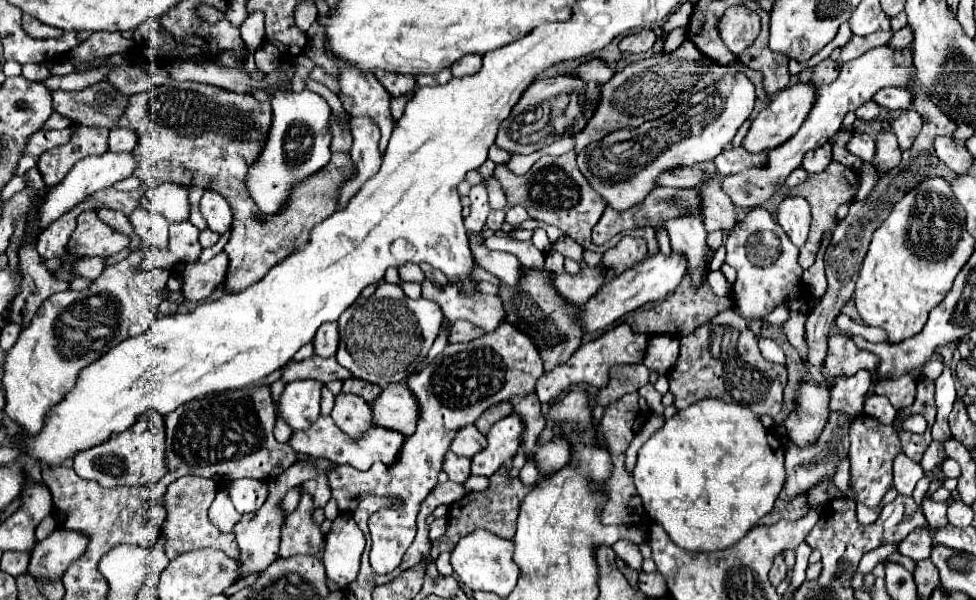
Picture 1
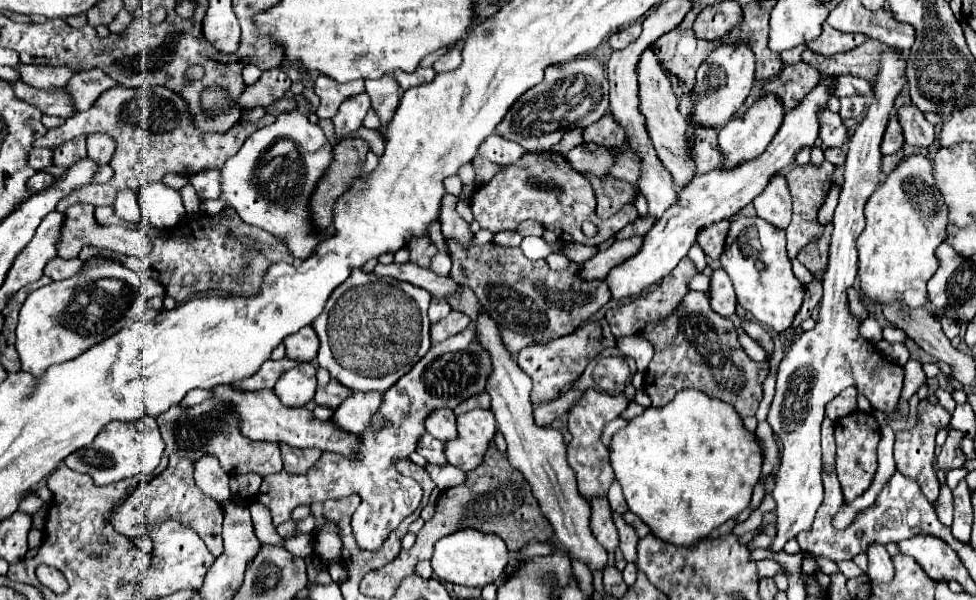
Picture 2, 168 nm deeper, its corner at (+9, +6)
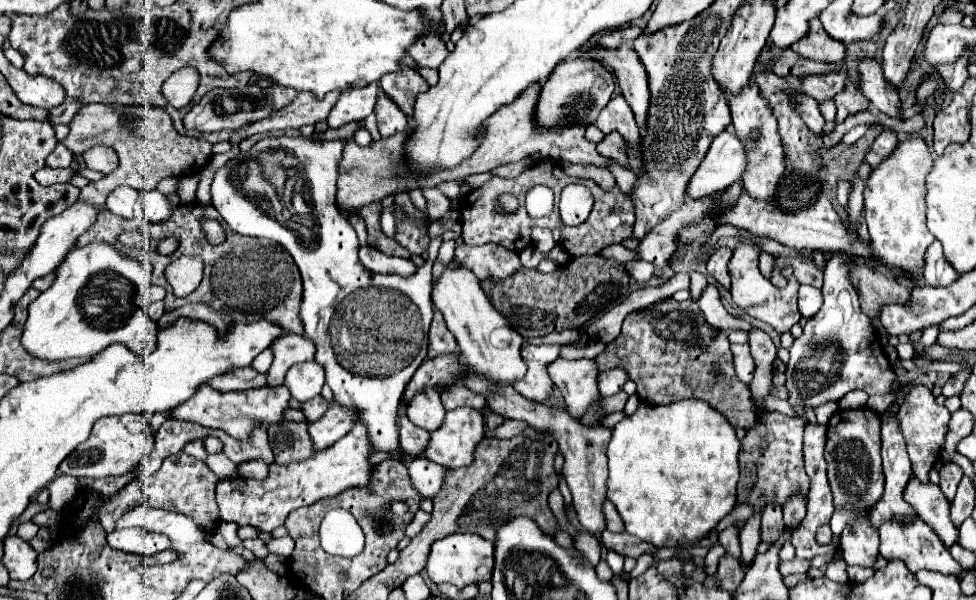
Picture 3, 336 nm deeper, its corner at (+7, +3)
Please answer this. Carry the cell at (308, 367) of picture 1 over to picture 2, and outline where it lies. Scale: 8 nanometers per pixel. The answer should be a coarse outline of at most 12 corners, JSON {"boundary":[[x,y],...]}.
{"boundary":[[293,359],[265,361],[245,381],[233,383],[241,391],[273,389],[275,381],[295,365]]}

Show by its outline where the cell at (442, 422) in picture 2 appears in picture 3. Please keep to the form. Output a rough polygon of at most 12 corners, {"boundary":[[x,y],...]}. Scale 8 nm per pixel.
{"boundary":[[423,388],[405,404],[407,418],[433,432],[445,408],[435,388]]}

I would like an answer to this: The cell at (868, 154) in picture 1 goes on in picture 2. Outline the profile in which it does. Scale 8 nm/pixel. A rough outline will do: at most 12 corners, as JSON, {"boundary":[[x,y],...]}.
{"boundary":[[821,113],[825,147],[847,147],[849,131],[837,113]]}

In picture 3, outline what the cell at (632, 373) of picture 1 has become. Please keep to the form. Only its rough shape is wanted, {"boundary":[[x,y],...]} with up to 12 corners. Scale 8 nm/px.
{"boundary":[[505,420],[487,438],[511,438],[527,428],[525,422]]}

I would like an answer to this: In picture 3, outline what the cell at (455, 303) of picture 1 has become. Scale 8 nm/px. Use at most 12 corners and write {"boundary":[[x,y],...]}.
{"boundary":[[371,246],[359,248],[361,264],[379,274],[409,276],[415,264]]}

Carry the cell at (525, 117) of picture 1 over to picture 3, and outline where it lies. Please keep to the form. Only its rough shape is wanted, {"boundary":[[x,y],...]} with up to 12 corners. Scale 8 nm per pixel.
{"boundary":[[591,58],[561,62],[537,102],[537,124],[593,124],[613,74]]}

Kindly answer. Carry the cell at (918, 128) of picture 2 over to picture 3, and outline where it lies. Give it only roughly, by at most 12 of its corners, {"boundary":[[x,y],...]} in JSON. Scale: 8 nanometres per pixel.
{"boundary":[[875,58],[857,64],[863,96],[883,114],[899,118],[895,86]]}

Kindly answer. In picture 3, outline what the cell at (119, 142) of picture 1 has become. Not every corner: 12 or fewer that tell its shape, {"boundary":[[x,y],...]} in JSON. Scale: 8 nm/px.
{"boundary":[[107,146],[83,154],[87,168],[109,174],[117,168],[117,154]]}

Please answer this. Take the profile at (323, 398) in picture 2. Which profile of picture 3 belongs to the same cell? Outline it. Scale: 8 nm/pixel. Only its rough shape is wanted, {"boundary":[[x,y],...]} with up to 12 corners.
{"boundary":[[321,396],[301,404],[307,422],[319,420],[329,404]]}

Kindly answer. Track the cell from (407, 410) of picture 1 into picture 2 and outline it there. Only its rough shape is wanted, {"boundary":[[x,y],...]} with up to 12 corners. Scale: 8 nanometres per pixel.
{"boundary":[[377,391],[349,395],[333,421],[349,433],[369,429],[383,395]]}

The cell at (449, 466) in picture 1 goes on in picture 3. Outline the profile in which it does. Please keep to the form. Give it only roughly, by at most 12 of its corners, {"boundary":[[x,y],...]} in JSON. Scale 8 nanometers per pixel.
{"boundary":[[399,408],[399,444],[421,456],[429,432],[411,424]]}

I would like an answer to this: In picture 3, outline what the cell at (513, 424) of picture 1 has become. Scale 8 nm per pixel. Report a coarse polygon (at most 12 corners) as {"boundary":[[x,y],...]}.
{"boundary":[[471,408],[445,414],[423,456],[447,468],[471,464],[485,432]]}

